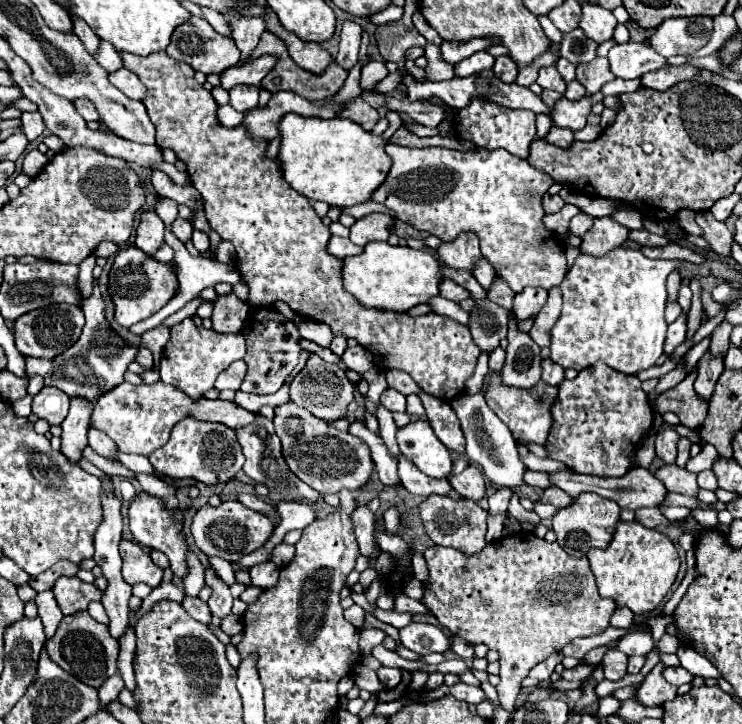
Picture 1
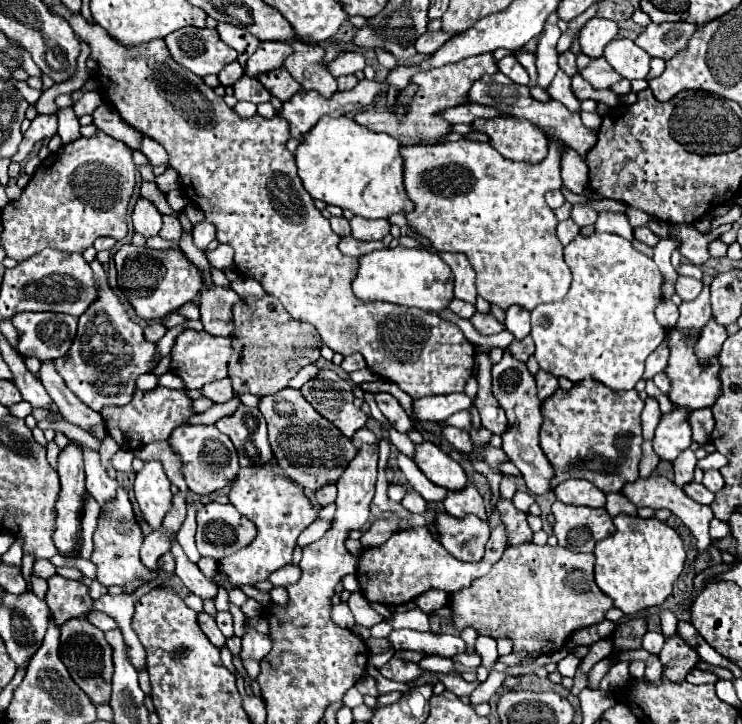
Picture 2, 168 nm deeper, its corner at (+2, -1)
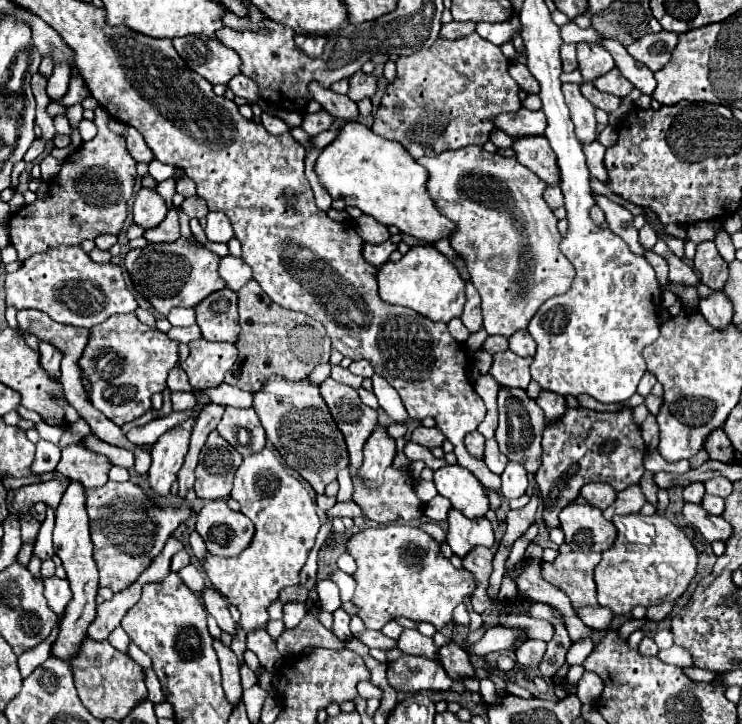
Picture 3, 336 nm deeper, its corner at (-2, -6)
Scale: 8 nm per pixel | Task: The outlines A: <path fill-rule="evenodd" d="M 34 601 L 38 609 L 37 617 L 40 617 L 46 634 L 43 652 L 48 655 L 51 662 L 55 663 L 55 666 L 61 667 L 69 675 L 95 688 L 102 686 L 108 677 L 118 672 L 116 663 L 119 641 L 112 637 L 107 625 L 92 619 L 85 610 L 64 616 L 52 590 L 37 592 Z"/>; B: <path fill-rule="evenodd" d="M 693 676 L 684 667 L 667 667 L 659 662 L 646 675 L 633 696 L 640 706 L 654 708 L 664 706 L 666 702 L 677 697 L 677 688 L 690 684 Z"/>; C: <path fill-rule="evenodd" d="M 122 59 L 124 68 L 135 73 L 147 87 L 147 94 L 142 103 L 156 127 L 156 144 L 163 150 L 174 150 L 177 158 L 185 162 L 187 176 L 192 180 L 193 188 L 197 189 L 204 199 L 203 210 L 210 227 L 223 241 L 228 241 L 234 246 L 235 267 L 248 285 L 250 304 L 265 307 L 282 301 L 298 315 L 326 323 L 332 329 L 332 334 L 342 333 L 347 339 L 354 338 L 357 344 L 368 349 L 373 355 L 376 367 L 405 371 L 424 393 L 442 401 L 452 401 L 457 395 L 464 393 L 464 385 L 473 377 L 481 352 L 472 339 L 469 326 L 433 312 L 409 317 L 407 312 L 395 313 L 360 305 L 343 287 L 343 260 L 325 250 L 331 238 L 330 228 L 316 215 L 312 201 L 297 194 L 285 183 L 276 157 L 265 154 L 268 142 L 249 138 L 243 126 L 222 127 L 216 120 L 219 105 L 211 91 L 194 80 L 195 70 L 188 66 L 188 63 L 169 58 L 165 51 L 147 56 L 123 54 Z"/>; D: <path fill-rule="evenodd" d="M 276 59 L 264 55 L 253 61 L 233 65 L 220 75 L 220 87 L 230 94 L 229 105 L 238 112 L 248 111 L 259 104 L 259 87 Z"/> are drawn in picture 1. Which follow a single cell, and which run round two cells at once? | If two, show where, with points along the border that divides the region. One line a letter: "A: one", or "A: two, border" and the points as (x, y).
A: two, border (64, 616), (59, 621), (55, 631), (46, 638)
B: two, border (665, 666), (661, 670), (661, 675), (676, 688)
C: one
D: two, border (258, 87), (248, 84), (235, 84), (228, 91)

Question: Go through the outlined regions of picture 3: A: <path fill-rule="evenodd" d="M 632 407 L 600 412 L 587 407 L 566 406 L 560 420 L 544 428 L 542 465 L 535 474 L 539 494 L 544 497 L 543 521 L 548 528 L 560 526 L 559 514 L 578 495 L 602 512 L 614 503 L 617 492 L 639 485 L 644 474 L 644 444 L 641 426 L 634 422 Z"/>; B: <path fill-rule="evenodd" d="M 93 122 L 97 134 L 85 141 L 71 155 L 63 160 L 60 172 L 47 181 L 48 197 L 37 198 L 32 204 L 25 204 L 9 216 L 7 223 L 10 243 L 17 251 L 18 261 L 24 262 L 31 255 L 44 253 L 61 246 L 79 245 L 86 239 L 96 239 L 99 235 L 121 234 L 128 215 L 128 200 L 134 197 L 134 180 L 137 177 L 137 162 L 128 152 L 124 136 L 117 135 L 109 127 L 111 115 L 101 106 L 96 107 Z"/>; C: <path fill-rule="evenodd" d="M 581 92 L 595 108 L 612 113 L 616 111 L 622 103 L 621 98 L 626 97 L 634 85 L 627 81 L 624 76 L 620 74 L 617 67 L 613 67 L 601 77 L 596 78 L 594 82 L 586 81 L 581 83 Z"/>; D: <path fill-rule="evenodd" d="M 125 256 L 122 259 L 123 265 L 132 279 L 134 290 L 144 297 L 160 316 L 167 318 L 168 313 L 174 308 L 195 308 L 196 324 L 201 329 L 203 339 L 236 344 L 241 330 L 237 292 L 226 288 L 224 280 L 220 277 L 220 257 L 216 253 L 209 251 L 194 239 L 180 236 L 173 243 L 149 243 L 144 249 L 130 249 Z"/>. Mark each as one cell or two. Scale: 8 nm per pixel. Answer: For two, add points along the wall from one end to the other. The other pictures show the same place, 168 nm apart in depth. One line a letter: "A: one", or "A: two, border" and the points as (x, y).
A: two, border (616, 492), (606, 482), (588, 482), (579, 491), (579, 494)
B: one
C: two, border (593, 82), (599, 90), (609, 92), (620, 98)
D: two, border (225, 288), (212, 292), (194, 307)

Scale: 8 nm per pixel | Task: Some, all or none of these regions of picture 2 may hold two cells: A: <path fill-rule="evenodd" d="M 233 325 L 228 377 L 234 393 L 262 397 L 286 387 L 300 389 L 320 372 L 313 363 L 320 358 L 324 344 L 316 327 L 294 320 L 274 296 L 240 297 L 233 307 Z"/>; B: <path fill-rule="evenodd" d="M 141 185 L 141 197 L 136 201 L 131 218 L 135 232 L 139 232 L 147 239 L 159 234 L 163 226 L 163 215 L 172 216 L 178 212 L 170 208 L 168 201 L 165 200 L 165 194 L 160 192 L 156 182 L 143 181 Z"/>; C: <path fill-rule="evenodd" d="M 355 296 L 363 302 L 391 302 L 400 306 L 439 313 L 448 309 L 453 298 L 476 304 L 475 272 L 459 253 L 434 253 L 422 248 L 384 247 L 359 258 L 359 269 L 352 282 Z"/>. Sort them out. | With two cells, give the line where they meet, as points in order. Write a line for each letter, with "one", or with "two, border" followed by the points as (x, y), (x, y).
A: two, border (312, 363), (305, 365), (289, 381), (288, 386)
B: two, border (141, 197), (146, 197), (163, 214)
C: two, border (439, 253), (439, 257), (451, 270), (453, 295), (455, 297)

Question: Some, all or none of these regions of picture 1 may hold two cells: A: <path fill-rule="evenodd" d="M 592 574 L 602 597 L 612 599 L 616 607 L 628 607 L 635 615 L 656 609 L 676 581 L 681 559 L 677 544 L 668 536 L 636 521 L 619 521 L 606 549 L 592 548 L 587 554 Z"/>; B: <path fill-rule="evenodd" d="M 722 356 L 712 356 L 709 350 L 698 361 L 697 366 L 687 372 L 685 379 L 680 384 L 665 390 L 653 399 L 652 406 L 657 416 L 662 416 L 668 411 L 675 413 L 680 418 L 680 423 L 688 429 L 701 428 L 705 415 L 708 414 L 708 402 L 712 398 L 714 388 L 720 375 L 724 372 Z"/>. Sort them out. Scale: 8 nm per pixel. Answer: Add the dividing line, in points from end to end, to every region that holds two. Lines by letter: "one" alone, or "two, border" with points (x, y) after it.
A: one
B: two, border (697, 366), (693, 389), (707, 402)

